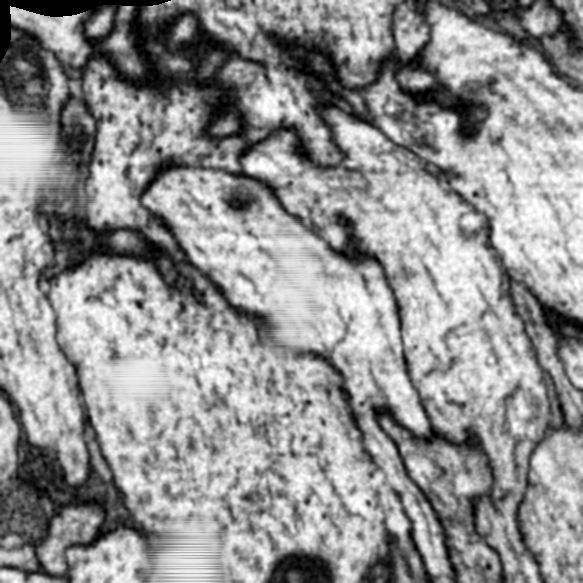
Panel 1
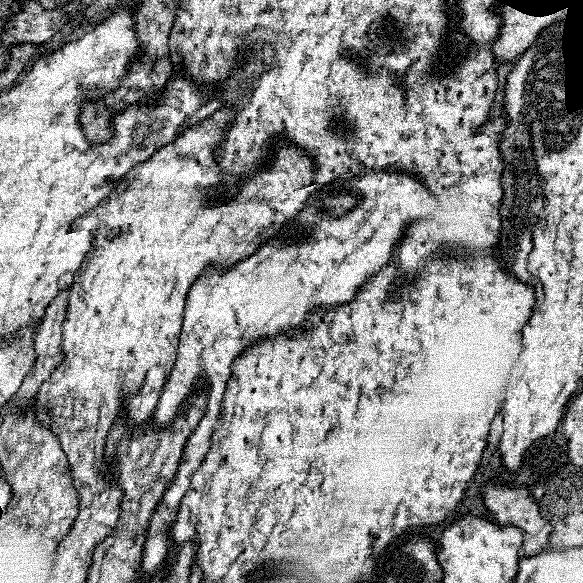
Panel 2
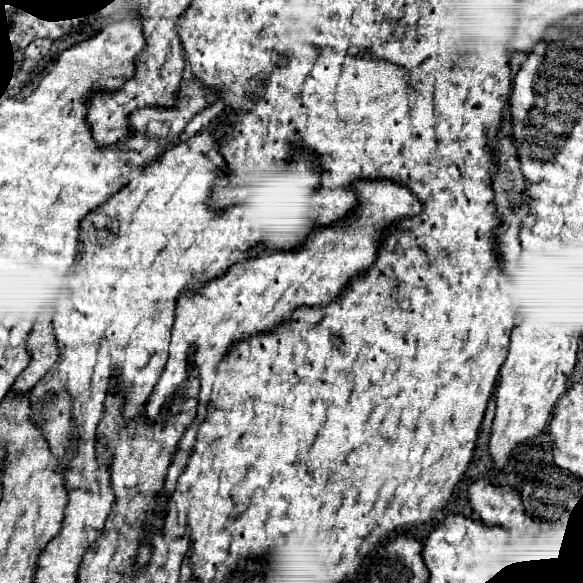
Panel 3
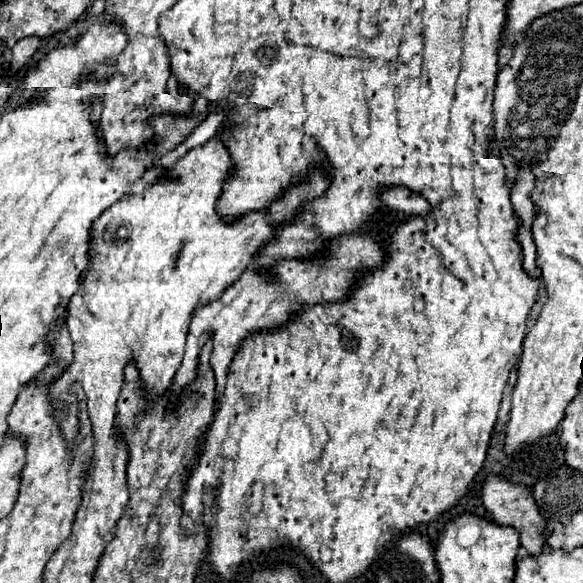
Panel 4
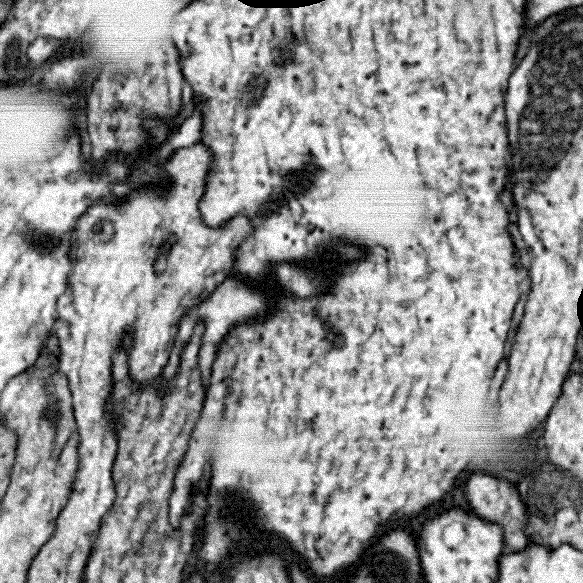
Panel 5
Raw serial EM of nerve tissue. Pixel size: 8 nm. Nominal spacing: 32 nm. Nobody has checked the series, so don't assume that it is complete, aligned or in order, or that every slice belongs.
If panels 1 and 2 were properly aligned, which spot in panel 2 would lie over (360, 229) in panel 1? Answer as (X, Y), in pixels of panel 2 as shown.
(227, 232)

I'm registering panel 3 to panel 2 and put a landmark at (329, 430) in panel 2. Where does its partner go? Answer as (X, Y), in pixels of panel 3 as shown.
(318, 433)

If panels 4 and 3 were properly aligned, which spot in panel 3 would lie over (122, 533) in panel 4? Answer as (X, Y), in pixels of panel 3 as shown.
(108, 531)

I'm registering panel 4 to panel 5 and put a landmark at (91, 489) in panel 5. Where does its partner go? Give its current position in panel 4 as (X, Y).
(105, 491)

